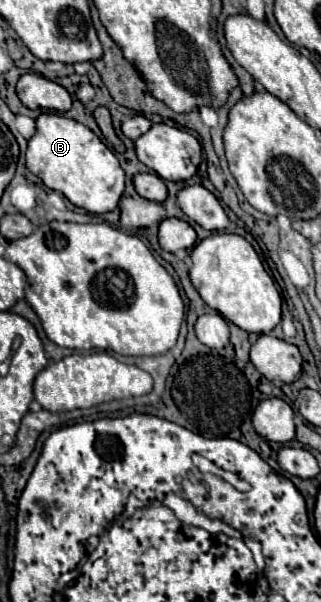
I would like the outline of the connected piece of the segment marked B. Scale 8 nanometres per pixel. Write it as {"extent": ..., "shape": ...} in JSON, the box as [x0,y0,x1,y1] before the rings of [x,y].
{"extent":[26,113,124,215],"shape":[[[42,113],[36,119],[36,133],[28,141],[26,167],[34,175],[38,175],[48,189],[62,193],[72,205],[76,205],[80,209],[86,209],[94,215],[108,213],[108,211],[116,209],[116,205],[118,205],[118,201],[124,193],[124,171],[122,171],[116,155],[88,127],[84,127],[82,123],[78,123],[74,119],[58,115],[58,113]]]}

